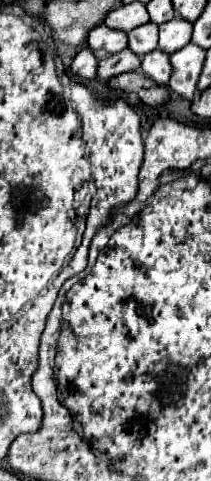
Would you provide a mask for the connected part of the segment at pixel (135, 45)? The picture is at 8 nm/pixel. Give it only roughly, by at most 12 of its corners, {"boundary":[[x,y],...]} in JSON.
{"boundary":[[148,22],[128,34],[140,58],[158,46],[158,26]]}

